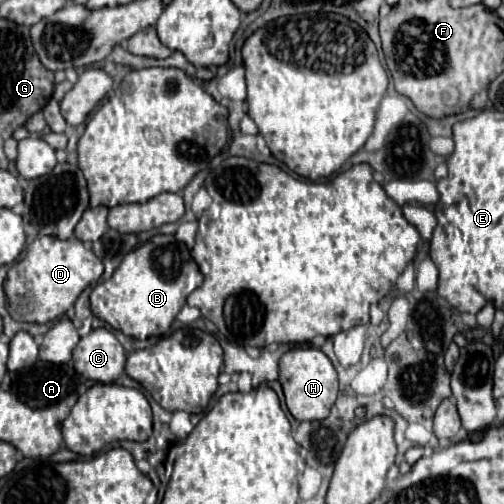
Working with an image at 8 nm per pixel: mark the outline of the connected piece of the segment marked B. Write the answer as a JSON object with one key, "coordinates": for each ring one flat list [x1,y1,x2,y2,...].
{"coordinates":[[155,235,141,247,129,251,109,281,91,291,91,311,113,329,135,337,161,337,187,301,187,295,203,283,203,277,185,243,173,235]]}

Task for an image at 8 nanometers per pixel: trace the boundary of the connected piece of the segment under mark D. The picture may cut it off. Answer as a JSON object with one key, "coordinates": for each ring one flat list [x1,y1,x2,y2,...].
{"coordinates":[[37,237,29,247,23,259,9,267,5,279,5,297,7,297,7,311,17,321,31,321,31,323,49,323,61,315,69,307,75,305,81,291,97,283,103,275,101,259,87,249,77,237,73,239,57,239,57,237]]}

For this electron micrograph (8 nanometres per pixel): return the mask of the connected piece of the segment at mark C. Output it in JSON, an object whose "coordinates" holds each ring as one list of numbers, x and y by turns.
{"coordinates":[[105,327,93,329,87,337,81,337,73,351,75,371,99,383,113,383,123,373,125,359,127,353,123,345]]}

